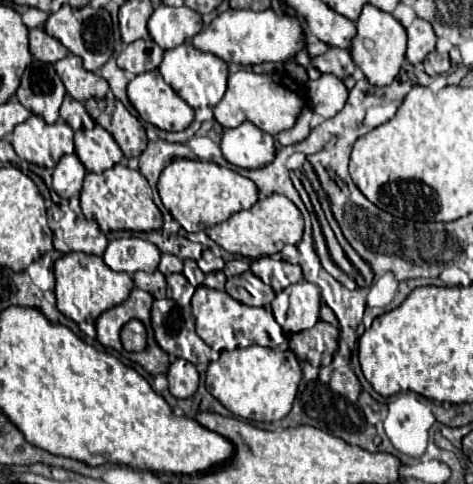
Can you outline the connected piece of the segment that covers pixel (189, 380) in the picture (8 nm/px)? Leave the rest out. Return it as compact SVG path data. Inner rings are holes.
M177 358L169 366L167 380L169 380L169 392L175 398L189 398L189 396L195 394L195 390L199 386L197 368L191 362L183 360L183 358Z

